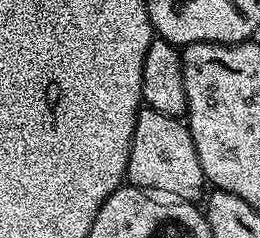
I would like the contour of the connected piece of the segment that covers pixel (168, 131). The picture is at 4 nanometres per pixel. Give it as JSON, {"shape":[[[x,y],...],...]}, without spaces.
{"shape":[[[141,107],[136,114],[127,179],[135,187],[143,188],[152,194],[163,194],[180,202],[199,201],[199,196],[205,195],[206,181],[187,123],[153,108]]]}

